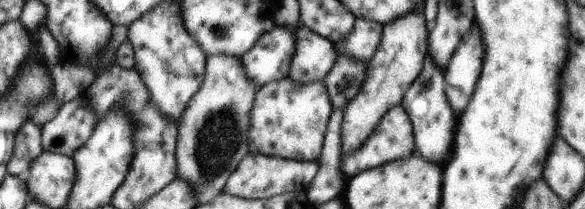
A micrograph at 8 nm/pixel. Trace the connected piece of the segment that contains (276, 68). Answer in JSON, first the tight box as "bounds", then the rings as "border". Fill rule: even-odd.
{"bounds":[239,26,295,88],"border":[[[276,26],[243,53],[239,60],[247,78],[261,88],[289,75],[294,52],[295,31],[289,32]]]}

